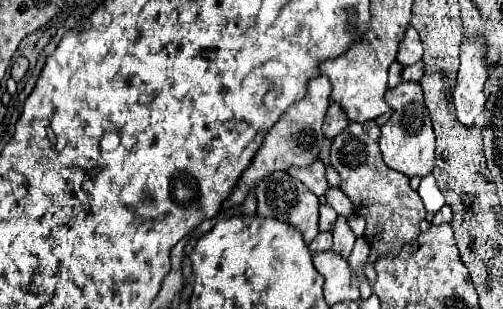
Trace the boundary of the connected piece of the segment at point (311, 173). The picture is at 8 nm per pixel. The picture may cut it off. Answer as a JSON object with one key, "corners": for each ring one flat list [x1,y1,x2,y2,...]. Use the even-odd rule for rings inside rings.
{"corners":[[319,159,307,169,295,167,295,169,289,169,289,173,291,173,291,177,299,179,317,197,325,195,327,189,329,189,329,183,327,183,327,177,325,177,325,165]]}

